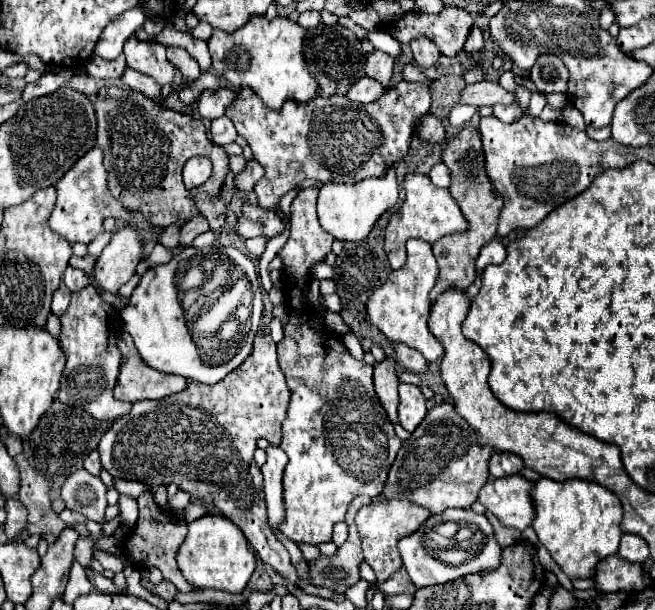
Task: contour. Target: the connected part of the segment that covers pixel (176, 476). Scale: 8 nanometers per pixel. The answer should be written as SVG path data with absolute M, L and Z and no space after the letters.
M258 333L254 339L252 355L230 375L226 375L220 383L204 385L196 381L188 381L186 391L170 395L160 401L136 401L132 411L112 423L112 427L102 435L98 451L102 459L102 467L118 479L136 479L150 487L160 487L166 483L174 483L178 489L186 491L192 499L204 501L220 509L234 525L242 529L246 539L250 541L256 555L272 569L292 583L298 583L296 571L290 563L290 555L286 547L274 537L272 529L266 521L266 503L262 489L262 471L254 461L256 441L267 439L271 445L279 446L282 440L282 421L286 419L286 409L290 403L290 389L286 385L286 377L276 359L276 343L270 335Z

